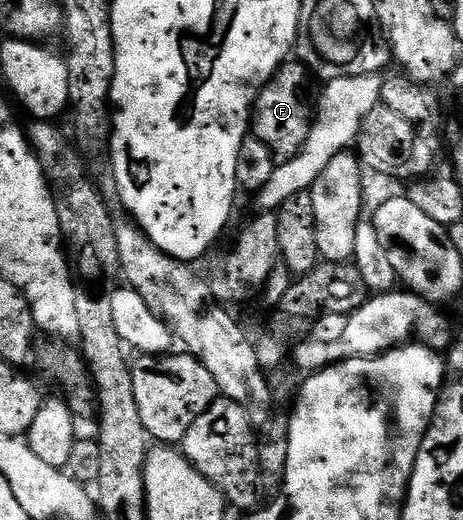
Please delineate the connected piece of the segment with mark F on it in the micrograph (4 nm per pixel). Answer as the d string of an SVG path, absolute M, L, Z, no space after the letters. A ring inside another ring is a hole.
M286 61L273 74L272 79L257 92L251 112L251 133L259 141L263 141L263 145L267 145L267 149L271 149L274 159L278 161L294 159L303 149L303 145L309 136L309 130L313 128L315 111L311 106L311 99L309 103L309 79L311 80L311 75L304 63L300 61Z

